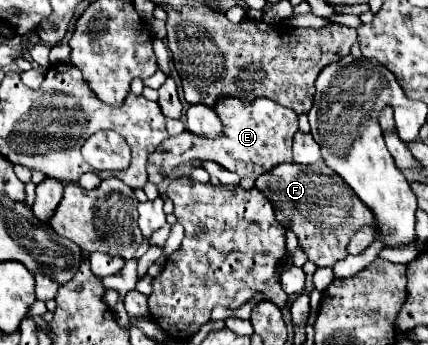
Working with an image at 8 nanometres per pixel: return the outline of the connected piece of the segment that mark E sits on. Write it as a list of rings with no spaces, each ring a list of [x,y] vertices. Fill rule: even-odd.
[[[220,97],[216,101],[216,115],[224,125],[220,137],[196,137],[194,133],[180,133],[168,137],[148,159],[148,179],[158,185],[170,171],[186,161],[216,161],[224,169],[236,173],[238,177],[258,179],[262,173],[270,171],[280,163],[292,161],[292,137],[298,129],[298,115],[292,109],[276,105],[276,101],[266,97],[256,97],[256,101],[246,103],[238,97]]]

